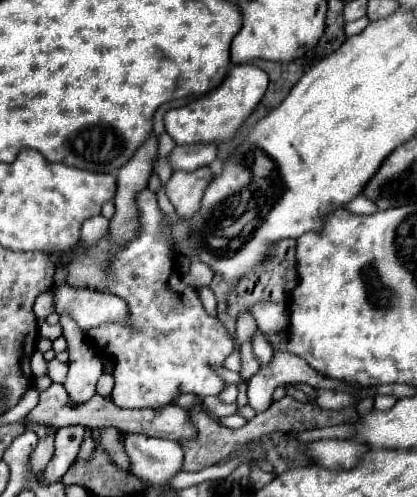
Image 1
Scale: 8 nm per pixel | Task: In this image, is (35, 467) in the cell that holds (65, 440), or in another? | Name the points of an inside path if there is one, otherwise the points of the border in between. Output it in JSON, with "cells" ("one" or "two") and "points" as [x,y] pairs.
{"cells":"two","points":[[44,471],[46,470],[46,466],[50,463],[50,460],[52,460],[55,452],[55,432]]}

